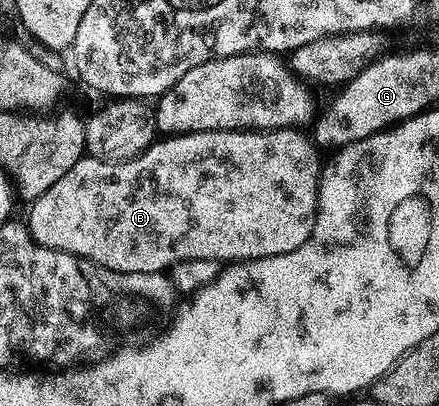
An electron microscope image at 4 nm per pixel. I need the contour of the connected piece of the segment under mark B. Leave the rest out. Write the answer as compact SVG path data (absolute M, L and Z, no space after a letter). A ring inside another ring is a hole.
M283 127L280 129L264 129L261 131L256 129L213 129L212 131L204 131L203 133L166 135L151 143L141 155L128 159L127 161L101 161L99 157L83 155L75 165L68 167L68 171L64 171L64 175L60 175L60 179L56 179L56 183L52 183L52 187L48 187L48 191L44 191L38 197L33 198L31 205L34 206L30 209L30 221L28 220L29 233L34 237L34 241L38 245L43 245L56 251L71 253L77 257L83 257L86 261L94 261L98 265L103 265L112 271L120 271L121 273L160 273L173 270L174 266L180 264L181 261L192 261L194 259L212 259L219 263L237 263L239 261L264 259L272 255L288 255L288 251L296 251L296 247L300 247L300 243L304 243L308 239L308 235L312 235L312 227L318 218L318 184L322 178L322 166L324 164L323 158L318 158L318 153L320 154L319 146L315 145L307 134L305 137L304 134L297 133L294 129L297 128Z

